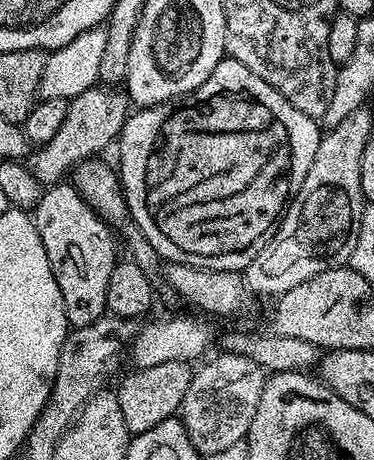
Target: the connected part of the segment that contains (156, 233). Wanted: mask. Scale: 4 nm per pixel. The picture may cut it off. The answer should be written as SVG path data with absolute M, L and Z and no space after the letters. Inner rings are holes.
M225 57L220 60L220 64L216 66L214 73L210 73L210 77L206 81L202 81L202 85L198 85L198 89L194 89L190 94L181 95L179 99L170 99L167 103L159 103L153 107L142 107L133 110L129 114L127 121L124 122L123 129L120 131L120 138L118 140L118 148L120 147L118 174L120 177L120 186L124 188L128 212L132 214L132 219L138 225L138 229L142 229L146 241L150 241L150 245L154 245L154 249L160 255L161 260L170 263L185 263L186 265L194 265L195 267L205 267L207 271L243 272L244 267L250 265L250 261L254 261L254 257L258 257L260 250L271 241L273 233L276 232L276 227L279 225L280 220L284 218L284 212L292 196L296 194L296 190L300 188L302 181L306 177L306 173L310 169L310 161L314 161L314 153L318 153L321 134L322 127L317 120L311 119L309 115L302 113L298 109L294 109L294 105L290 105L290 101L286 101L286 97L282 97L282 93L278 93L278 89L266 85L266 81L262 81L262 77L258 77L258 73L250 73L250 69L246 69L246 65L242 65L237 59Z

